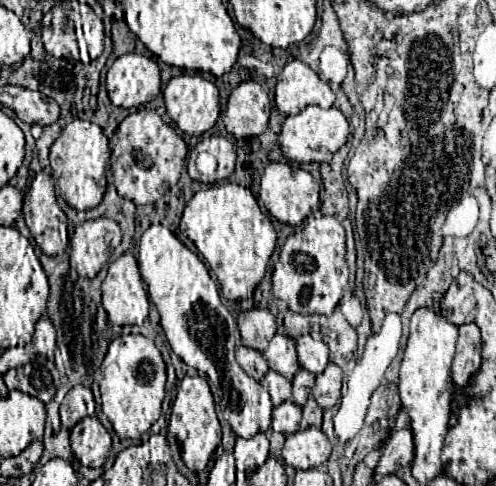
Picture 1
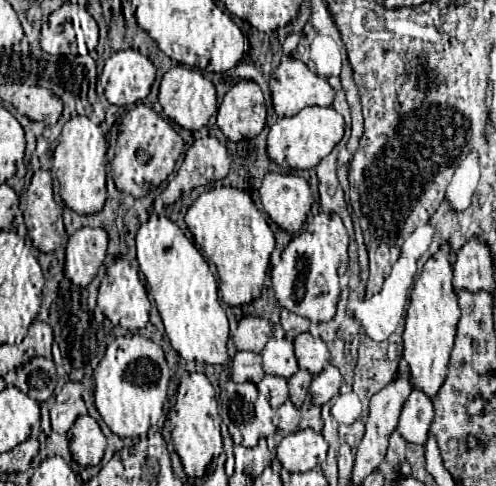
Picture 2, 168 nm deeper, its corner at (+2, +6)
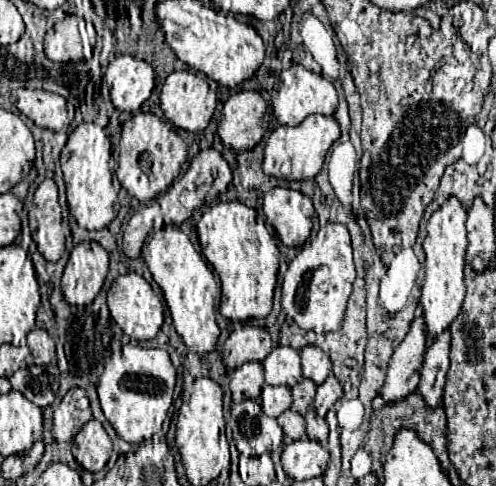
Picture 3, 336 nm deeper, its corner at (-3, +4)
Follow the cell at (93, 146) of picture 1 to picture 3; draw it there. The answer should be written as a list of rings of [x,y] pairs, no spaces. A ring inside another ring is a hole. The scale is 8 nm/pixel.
[[[86,122],[78,124],[70,132],[68,142],[60,154],[70,214],[86,230],[100,230],[116,218],[118,196],[112,186],[110,158],[112,158],[112,144],[110,144],[106,132],[100,126],[86,124]]]

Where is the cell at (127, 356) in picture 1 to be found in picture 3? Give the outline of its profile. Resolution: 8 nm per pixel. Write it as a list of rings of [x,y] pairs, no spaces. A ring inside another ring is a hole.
[[[122,346],[120,358],[112,358],[98,378],[98,398],[106,420],[126,442],[144,442],[162,428],[172,406],[176,368],[166,350],[144,346]]]

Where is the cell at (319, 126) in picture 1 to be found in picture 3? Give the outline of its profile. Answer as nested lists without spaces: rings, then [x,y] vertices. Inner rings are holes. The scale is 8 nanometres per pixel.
[[[310,114],[298,126],[278,126],[270,134],[268,144],[266,144],[264,172],[268,176],[280,178],[280,180],[288,180],[288,182],[314,178],[320,172],[330,146],[338,138],[340,138],[338,122],[332,116],[324,116],[324,114]]]

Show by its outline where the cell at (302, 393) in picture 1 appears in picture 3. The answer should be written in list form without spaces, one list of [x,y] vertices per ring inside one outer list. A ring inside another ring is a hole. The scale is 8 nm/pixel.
[[[304,378],[300,384],[296,384],[292,388],[292,408],[300,414],[306,414],[308,406],[314,402],[314,394],[316,394],[316,384],[308,378]]]

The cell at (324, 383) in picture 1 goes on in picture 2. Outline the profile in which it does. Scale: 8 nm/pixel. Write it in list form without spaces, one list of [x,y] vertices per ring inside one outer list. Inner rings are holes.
[[[327,364],[325,370],[321,374],[317,374],[311,382],[311,388],[309,388],[309,394],[311,394],[311,400],[317,404],[317,406],[323,406],[325,402],[329,402],[337,392],[339,392],[339,386],[341,386],[343,378],[341,378],[341,372]]]

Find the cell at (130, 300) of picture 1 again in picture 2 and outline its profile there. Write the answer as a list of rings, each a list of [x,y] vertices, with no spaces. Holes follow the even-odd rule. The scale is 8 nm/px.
[[[115,260],[115,264],[107,268],[107,274],[103,276],[99,286],[97,306],[113,324],[119,324],[127,330],[141,330],[147,326],[151,302],[147,298],[147,290],[143,282],[139,280],[139,270],[129,260]]]

